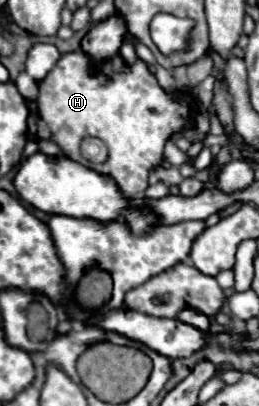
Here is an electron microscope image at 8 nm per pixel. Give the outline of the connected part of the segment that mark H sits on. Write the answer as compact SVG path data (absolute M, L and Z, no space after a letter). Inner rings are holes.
M83 51L61 55L61 59L51 69L51 73L39 83L37 105L39 105L39 117L51 129L51 139L59 145L63 155L97 171L99 175L111 177L117 183L119 191L127 197L143 197L145 189L149 187L149 183L147 183L149 171L153 167L161 165L161 161L163 161L165 143L171 139L171 135L191 127L193 119L195 119L195 111L197 111L197 105L193 103L193 99L189 95L165 91L157 83L155 75L149 71L145 61L137 59L133 65L129 65L117 53L101 63L93 63L93 59ZM85 137L99 137L107 145L109 159L105 163L91 167L89 161L81 159L79 145L81 145L81 139L85 139Z

